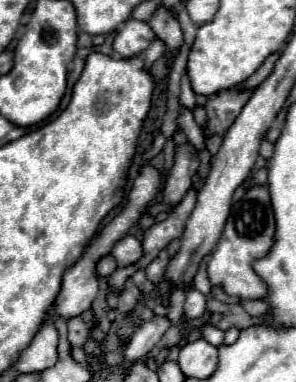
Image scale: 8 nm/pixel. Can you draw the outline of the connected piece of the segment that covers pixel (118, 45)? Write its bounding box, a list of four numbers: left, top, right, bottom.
[114,18,156,58]

